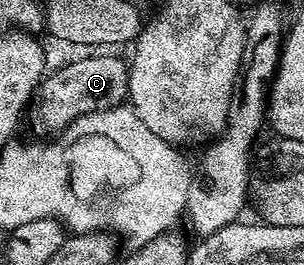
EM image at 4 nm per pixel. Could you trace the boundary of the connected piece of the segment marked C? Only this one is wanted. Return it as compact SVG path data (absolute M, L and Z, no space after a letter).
M94 52L91 58L78 58L67 66L62 66L58 71L47 73L38 84L38 92L32 99L32 105L28 110L28 122L38 136L57 136L68 129L80 116L110 110L113 106L123 105L127 101L130 92L130 67L127 59L117 58L114 52Z

